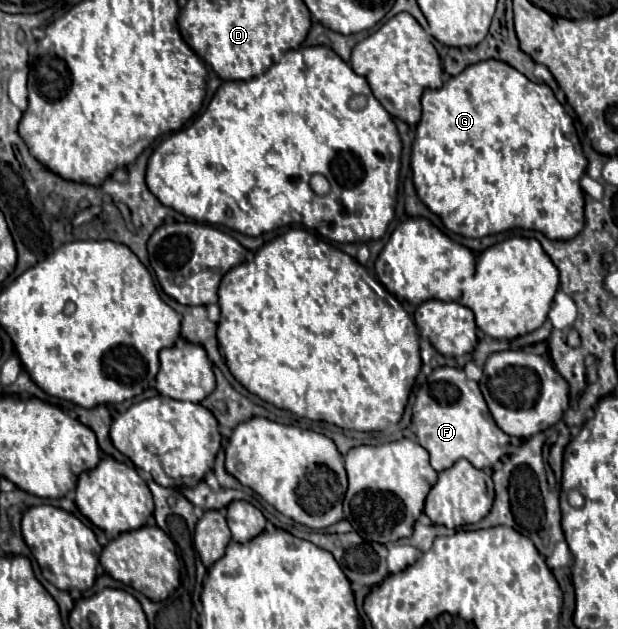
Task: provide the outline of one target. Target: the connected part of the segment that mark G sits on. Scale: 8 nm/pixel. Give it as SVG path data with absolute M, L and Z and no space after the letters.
M484 60L484 62L472 64L458 76L450 78L448 84L444 84L442 88L426 90L422 94L422 120L418 122L418 128L416 128L410 164L412 164L412 174L414 174L414 186L416 186L420 200L454 234L468 236L468 238L484 238L484 236L500 234L504 230L524 228L524 230L538 230L550 240L570 240L584 228L584 192L580 188L580 180L586 174L588 162L582 154L582 146L576 136L574 122L546 84L536 84L528 80L516 68L510 68L510 64L506 62Z

